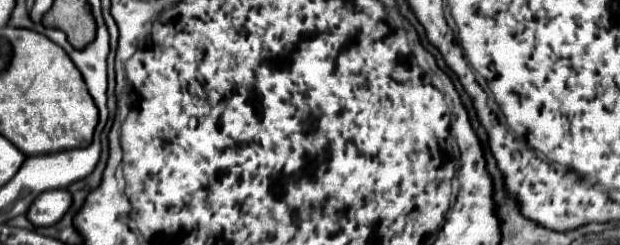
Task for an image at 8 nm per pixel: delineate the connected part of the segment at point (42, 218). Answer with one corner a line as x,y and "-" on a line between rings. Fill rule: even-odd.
68,190
58,192
42,192
30,206
30,212
26,212
26,218
34,226
54,226
70,208
72,196

